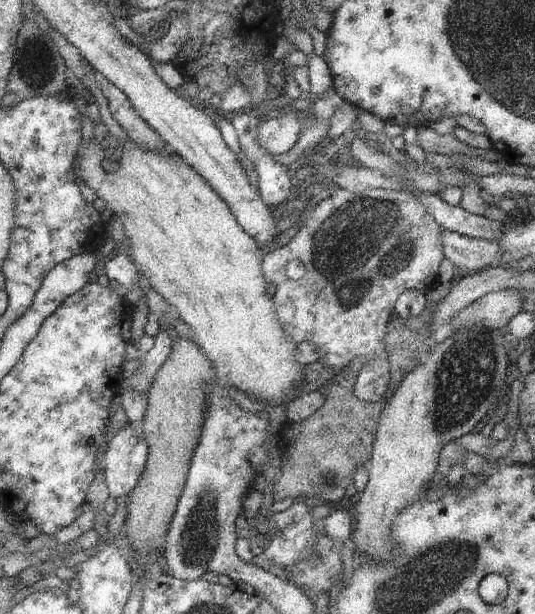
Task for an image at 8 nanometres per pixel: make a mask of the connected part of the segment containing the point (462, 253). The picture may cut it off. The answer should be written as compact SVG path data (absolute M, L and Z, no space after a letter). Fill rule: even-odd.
M444 229L440 233L443 243L443 252L448 261L462 269L482 269L486 265L494 265L500 261L505 263L505 251L498 242L482 238L469 238Z

